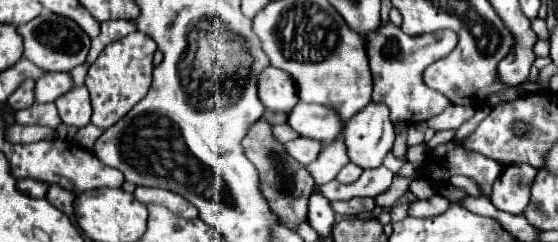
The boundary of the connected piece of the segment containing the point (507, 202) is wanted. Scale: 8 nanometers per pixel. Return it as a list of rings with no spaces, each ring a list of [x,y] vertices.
[[[530,164],[504,166],[500,178],[492,186],[490,200],[498,210],[510,214],[522,214],[530,202],[530,186],[536,178],[536,168]]]

